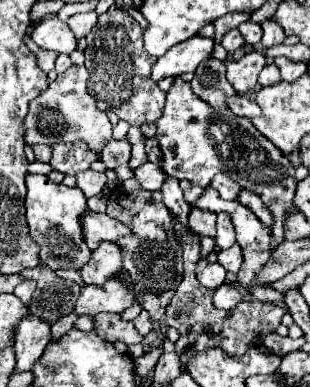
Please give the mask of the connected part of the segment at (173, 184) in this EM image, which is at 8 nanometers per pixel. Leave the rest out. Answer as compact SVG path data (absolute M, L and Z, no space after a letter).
M167 176L161 186L161 192L163 192L163 202L169 208L169 212L179 216L179 220L183 224L187 224L187 216L189 216L191 206L183 198L183 190L179 188L179 180L173 180L171 176Z

